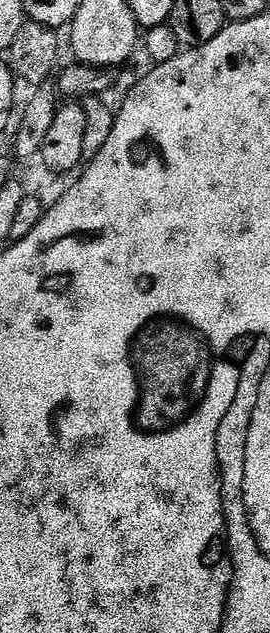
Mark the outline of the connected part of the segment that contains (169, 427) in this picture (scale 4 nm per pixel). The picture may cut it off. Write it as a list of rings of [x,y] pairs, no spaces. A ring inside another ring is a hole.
[[[153,313],[153,317],[145,317],[145,321],[129,333],[129,341],[125,341],[125,369],[129,369],[129,377],[133,377],[133,401],[129,401],[125,425],[129,425],[137,437],[169,437],[169,433],[185,429],[185,425],[205,409],[209,389],[213,389],[213,373],[217,373],[217,353],[213,353],[213,341],[205,337],[205,329],[193,325],[189,317],[181,317],[181,313]]]

